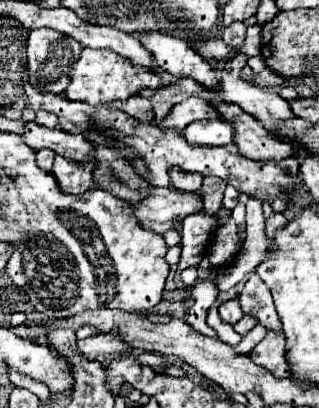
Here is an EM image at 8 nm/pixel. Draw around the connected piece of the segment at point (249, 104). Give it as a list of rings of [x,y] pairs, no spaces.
[[[238,56],[226,64],[220,82],[220,94],[226,102],[238,104],[242,110],[252,114],[256,120],[264,124],[266,130],[274,132],[274,126],[284,120],[296,118],[286,100],[282,100],[274,90],[264,90],[256,84],[248,84],[238,78],[246,56]]]

